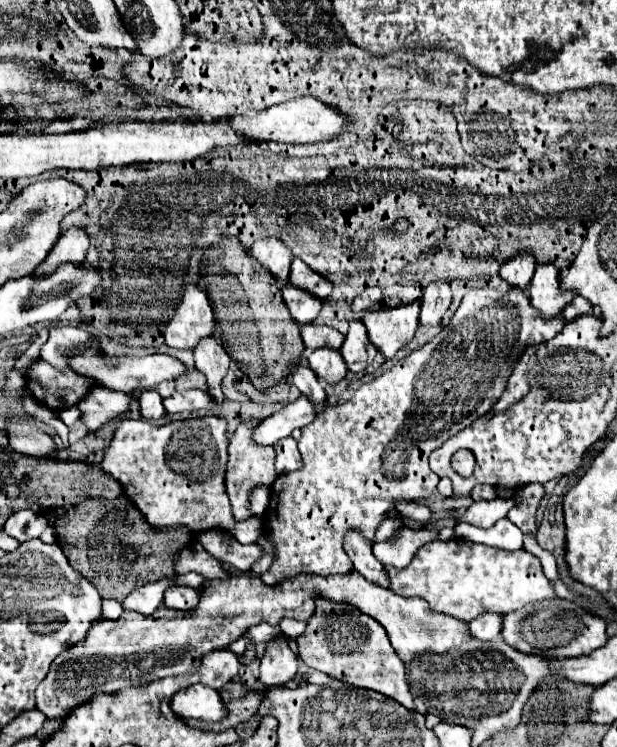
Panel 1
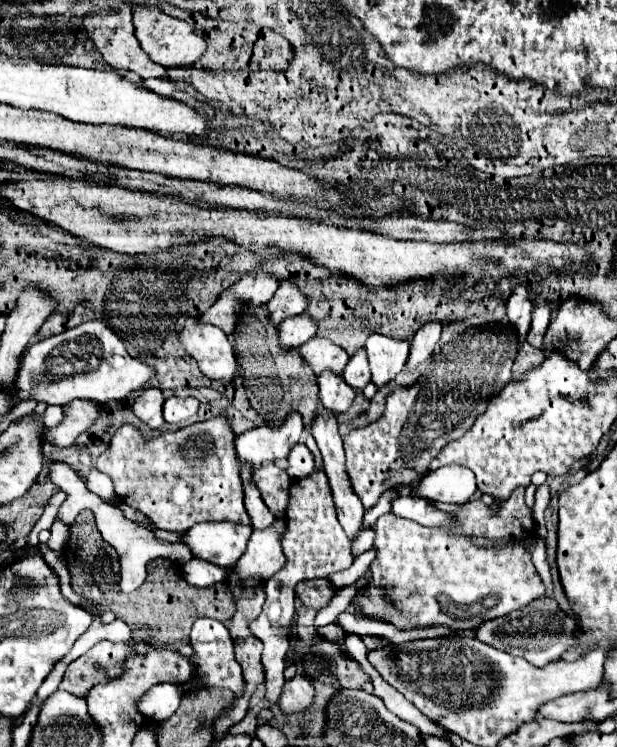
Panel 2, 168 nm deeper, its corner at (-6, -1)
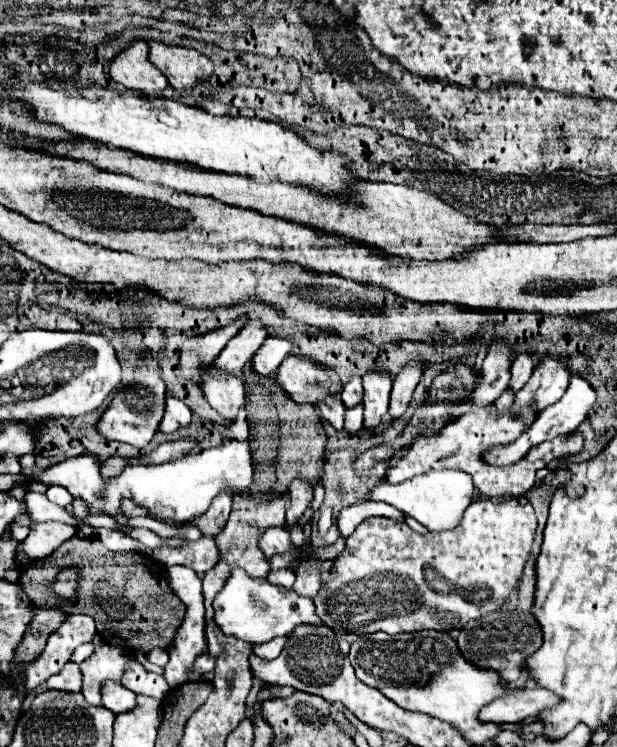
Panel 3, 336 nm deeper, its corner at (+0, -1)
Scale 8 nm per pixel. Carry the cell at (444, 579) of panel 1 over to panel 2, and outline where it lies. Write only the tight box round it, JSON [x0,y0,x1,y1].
[352,488,546,630]

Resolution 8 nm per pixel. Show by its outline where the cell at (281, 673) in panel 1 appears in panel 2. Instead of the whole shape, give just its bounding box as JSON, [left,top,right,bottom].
[280,674,316,716]

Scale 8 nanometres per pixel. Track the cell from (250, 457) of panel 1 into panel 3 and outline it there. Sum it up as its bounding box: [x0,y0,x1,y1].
[258,528,292,556]

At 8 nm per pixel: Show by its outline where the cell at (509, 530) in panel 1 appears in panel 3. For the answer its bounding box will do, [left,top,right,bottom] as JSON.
[338,500,406,536]

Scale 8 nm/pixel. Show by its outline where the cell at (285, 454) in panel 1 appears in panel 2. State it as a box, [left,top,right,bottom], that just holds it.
[288,444,314,480]

